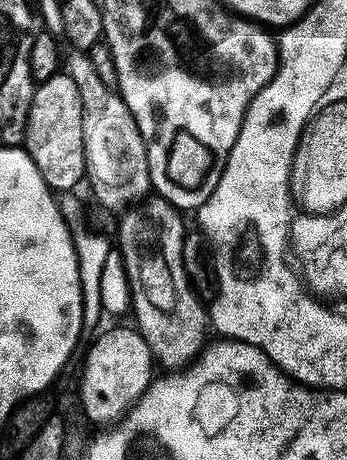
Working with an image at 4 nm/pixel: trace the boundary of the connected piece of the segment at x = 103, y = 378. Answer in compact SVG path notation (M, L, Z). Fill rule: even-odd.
M133 325L114 326L111 330L104 331L87 348L86 359L82 362L78 398L82 401L83 412L94 422L113 423L149 388L155 373L154 366L156 367L156 362L150 353L150 345L142 339Z

